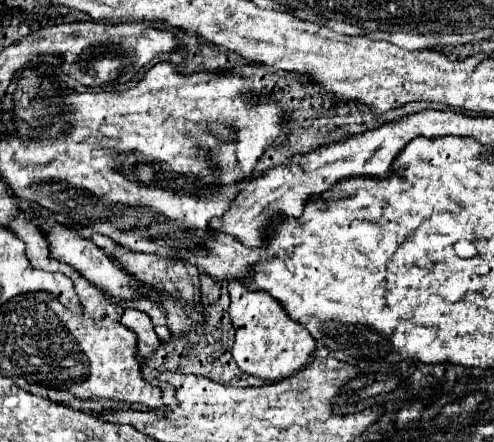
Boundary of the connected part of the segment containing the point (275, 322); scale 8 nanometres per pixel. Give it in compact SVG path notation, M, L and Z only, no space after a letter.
M239 281L228 283L228 291L231 295L229 313L235 327L235 345L231 353L241 371L265 381L281 381L309 363L309 357L315 351L313 337L303 325L289 319L269 293L249 291Z

